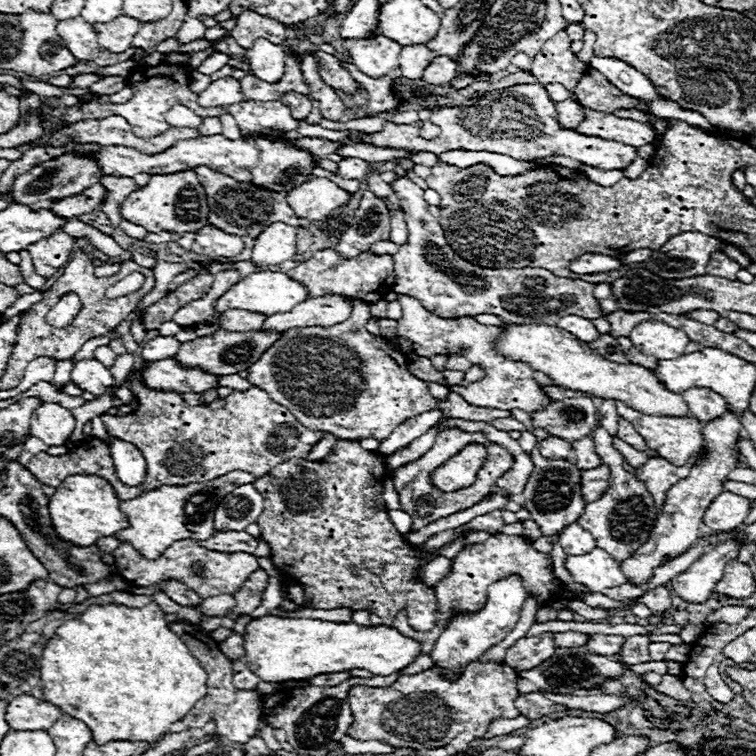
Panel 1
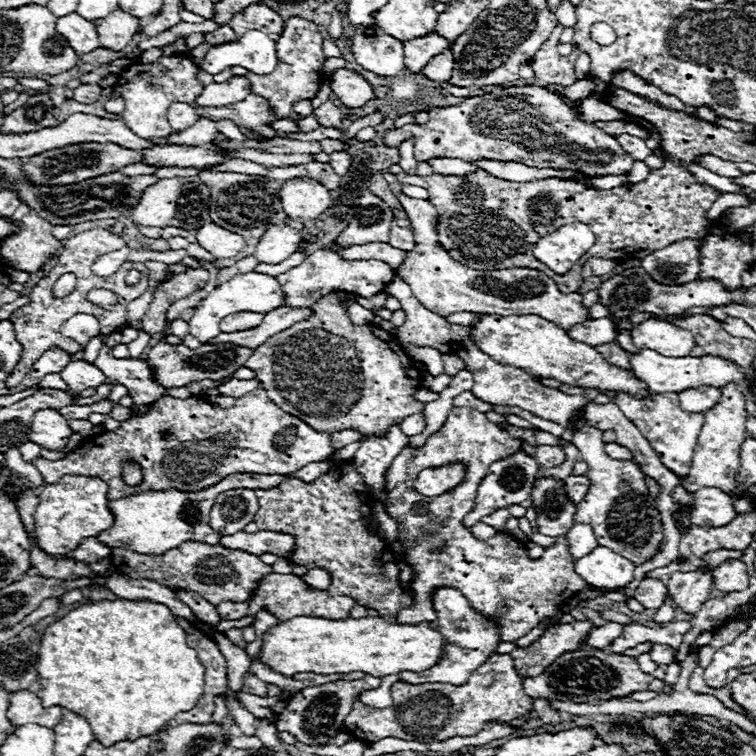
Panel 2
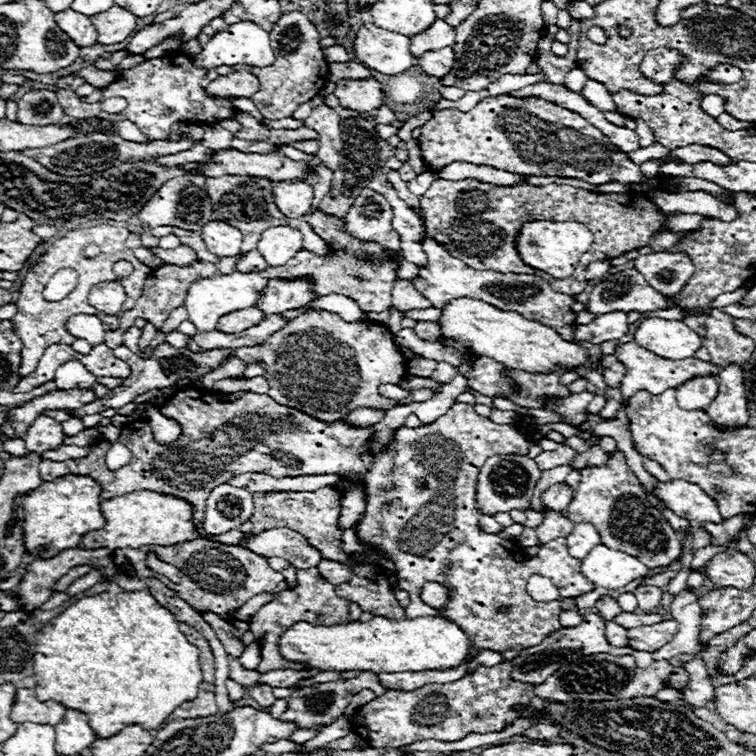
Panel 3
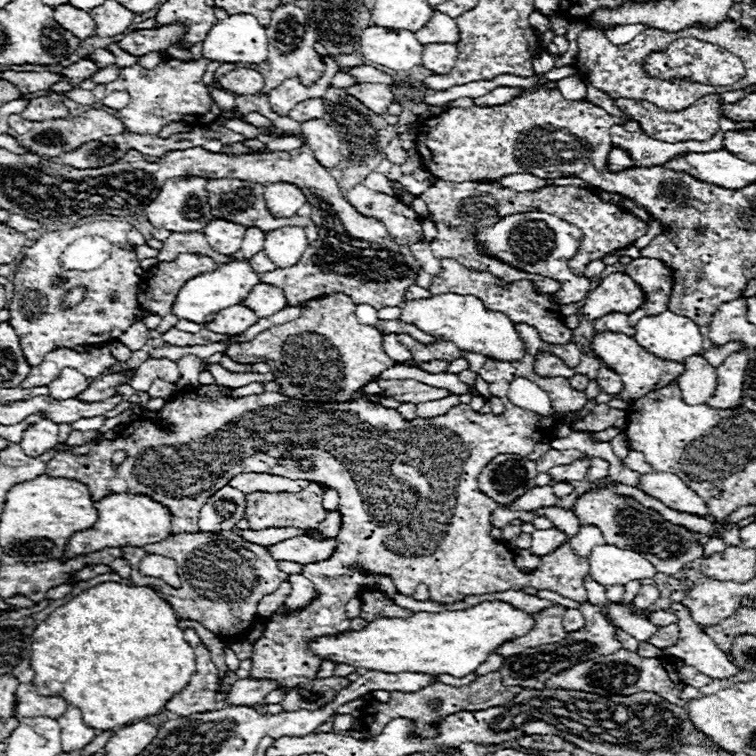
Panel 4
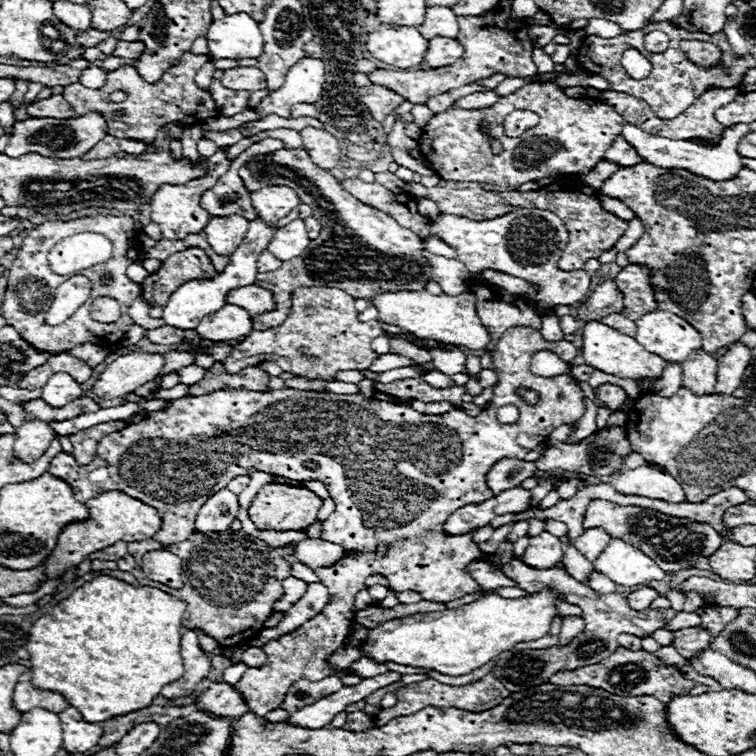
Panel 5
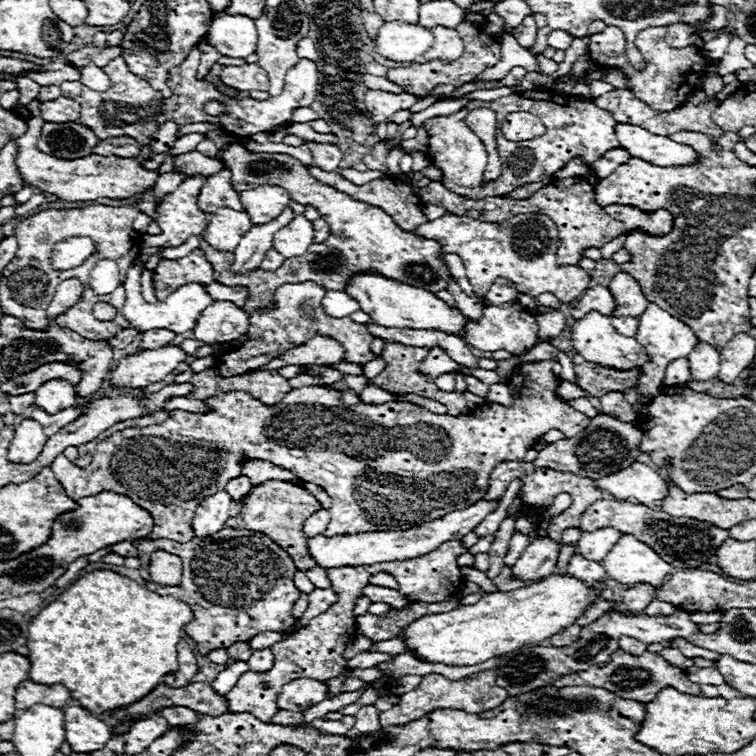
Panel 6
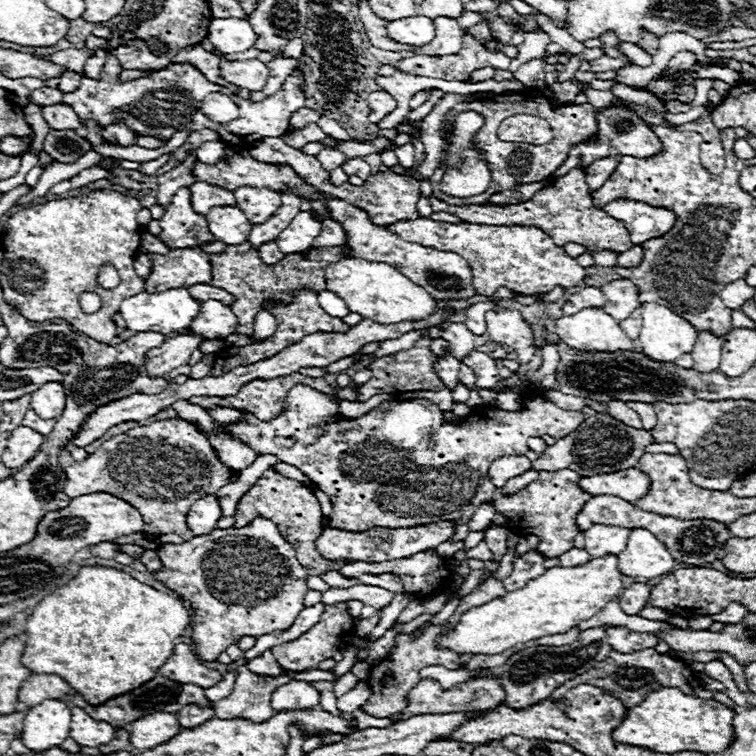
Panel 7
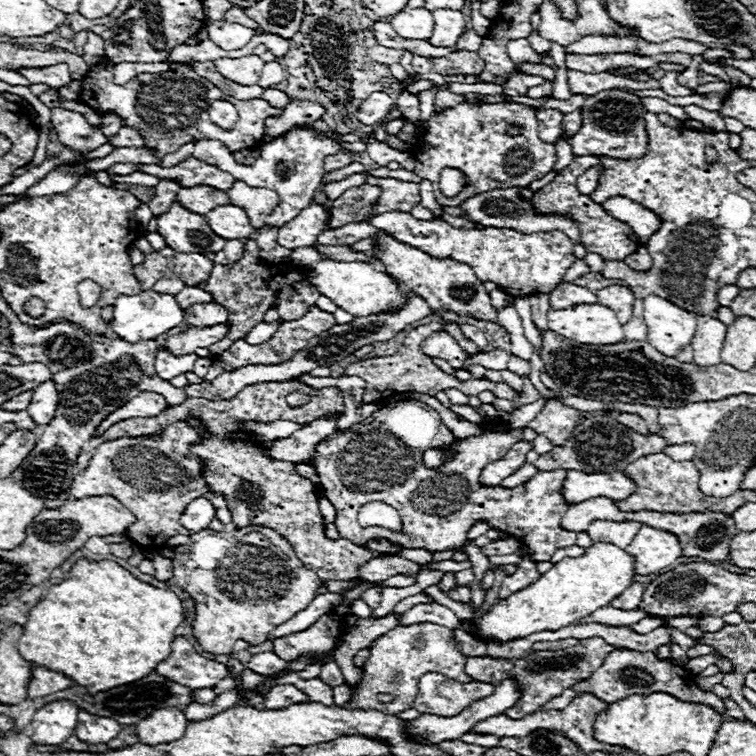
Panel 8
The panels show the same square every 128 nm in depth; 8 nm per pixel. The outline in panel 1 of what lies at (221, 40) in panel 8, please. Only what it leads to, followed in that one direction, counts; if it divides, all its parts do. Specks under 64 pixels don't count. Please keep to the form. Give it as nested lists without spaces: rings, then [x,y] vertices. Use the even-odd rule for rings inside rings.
[[[258,38],[244,56],[244,62],[250,64],[252,72],[260,80],[268,80],[270,84],[282,78],[284,74],[284,50],[278,44],[272,44],[266,38]],[[214,52],[214,54],[208,56],[196,70],[202,72],[202,74],[208,74],[208,76],[210,76],[210,74],[214,74],[216,70],[220,70],[222,66],[226,66],[228,60],[230,60],[228,54],[224,54],[224,52]]]

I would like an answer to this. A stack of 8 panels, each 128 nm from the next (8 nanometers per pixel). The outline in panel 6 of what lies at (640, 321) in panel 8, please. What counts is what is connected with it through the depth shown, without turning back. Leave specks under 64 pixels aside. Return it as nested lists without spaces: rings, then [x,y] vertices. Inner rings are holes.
[[[614,316],[612,324],[614,324],[614,328],[618,328],[618,332],[622,332],[626,336],[636,336],[638,318],[632,318],[632,316]]]

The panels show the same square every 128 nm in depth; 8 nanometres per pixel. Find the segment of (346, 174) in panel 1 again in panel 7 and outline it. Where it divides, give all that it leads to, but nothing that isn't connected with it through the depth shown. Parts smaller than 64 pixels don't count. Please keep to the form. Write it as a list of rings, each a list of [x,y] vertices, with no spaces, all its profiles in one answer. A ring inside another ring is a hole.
[[[322,150],[316,158],[322,164],[322,168],[326,168],[328,172],[334,170],[334,168],[338,168],[338,166],[342,166],[348,160],[340,150]]]

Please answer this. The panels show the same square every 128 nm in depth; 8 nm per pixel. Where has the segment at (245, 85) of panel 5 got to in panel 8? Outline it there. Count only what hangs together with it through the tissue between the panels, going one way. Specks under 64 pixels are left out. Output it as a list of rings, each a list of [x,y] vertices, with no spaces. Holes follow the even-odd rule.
[[[242,56],[242,58],[220,58],[214,62],[218,72],[236,84],[258,84],[264,62],[260,56]]]

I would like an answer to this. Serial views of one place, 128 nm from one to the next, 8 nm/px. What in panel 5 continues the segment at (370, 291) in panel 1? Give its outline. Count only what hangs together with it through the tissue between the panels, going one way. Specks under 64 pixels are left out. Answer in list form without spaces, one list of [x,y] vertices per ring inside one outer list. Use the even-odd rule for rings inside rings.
[[[254,284],[252,286],[246,286],[246,288],[230,290],[226,294],[226,302],[246,308],[250,314],[252,312],[268,312],[274,306],[272,292],[270,290],[264,290],[264,288],[256,288]]]

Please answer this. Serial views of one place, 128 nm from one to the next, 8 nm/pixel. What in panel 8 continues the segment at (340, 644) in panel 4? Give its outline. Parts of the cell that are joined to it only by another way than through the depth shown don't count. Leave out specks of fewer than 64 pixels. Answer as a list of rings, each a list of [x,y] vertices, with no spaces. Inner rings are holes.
[[[596,542],[586,548],[582,556],[556,562],[546,574],[530,584],[530,588],[514,592],[514,596],[508,596],[506,600],[498,600],[498,604],[494,604],[494,608],[486,612],[482,620],[474,622],[474,626],[482,638],[496,638],[500,642],[528,636],[532,632],[558,630],[574,624],[602,606],[608,606],[614,596],[622,594],[632,584],[632,576],[634,556],[614,544]]]

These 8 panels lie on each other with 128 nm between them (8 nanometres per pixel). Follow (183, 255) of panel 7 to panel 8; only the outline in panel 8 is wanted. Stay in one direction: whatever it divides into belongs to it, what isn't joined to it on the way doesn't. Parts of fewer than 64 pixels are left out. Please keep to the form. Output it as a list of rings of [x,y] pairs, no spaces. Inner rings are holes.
[[[164,248],[162,252],[152,252],[146,256],[142,264],[132,266],[136,280],[142,290],[150,290],[160,278],[180,278],[188,286],[200,284],[208,280],[214,262],[202,254],[180,254],[172,248]]]

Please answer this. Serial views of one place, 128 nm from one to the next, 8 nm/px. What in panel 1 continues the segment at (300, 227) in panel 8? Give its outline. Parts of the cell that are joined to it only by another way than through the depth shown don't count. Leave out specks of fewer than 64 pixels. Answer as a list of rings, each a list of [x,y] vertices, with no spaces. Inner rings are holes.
[[[274,222],[256,238],[252,248],[252,262],[260,266],[274,266],[290,260],[296,254],[296,228],[284,222]]]

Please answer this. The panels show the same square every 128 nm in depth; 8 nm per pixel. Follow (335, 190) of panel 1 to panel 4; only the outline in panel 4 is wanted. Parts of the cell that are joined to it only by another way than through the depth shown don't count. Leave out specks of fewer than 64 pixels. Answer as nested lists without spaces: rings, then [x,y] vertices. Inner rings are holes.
[[[286,182],[264,186],[264,200],[266,200],[268,212],[272,216],[282,216],[282,218],[294,216],[298,208],[306,204],[306,196],[302,194],[302,190]]]

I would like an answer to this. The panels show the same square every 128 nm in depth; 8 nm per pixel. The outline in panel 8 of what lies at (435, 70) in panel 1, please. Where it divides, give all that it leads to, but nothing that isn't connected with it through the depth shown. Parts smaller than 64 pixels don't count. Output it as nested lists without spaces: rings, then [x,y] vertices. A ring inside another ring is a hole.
[[[438,8],[432,12],[434,16],[434,32],[430,36],[432,46],[450,46],[466,30],[466,16],[460,10],[446,10]]]

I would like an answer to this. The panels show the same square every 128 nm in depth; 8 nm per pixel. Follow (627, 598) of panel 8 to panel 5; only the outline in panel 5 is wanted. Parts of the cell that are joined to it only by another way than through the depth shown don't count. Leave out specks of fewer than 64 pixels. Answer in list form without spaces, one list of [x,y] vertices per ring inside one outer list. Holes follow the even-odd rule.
[[[642,586],[642,588],[638,588],[636,592],[630,592],[630,594],[628,594],[628,604],[630,604],[630,608],[634,608],[634,610],[644,610],[644,608],[648,608],[656,598],[658,598],[658,592],[656,592],[654,588]]]

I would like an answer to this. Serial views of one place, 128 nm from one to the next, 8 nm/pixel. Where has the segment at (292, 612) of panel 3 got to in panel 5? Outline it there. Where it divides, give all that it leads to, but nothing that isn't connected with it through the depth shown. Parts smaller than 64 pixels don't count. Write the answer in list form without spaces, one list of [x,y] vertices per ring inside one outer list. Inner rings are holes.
[[[510,328],[504,340],[492,354],[492,368],[498,370],[498,382],[494,386],[494,398],[488,408],[484,408],[478,416],[466,416],[462,410],[450,410],[440,416],[420,414],[410,406],[380,402],[374,398],[366,398],[364,394],[328,394],[328,392],[306,392],[306,390],[272,390],[272,392],[252,392],[252,390],[236,390],[226,388],[206,396],[184,396],[174,400],[174,404],[162,412],[152,412],[150,420],[140,424],[130,424],[120,432],[112,432],[98,442],[98,452],[88,466],[78,466],[72,454],[60,452],[50,462],[48,472],[56,478],[62,478],[74,492],[74,496],[82,502],[106,492],[118,490],[124,492],[152,508],[158,510],[162,518],[160,530],[154,534],[154,540],[162,546],[186,540],[196,528],[196,512],[198,508],[220,488],[226,488],[228,482],[236,476],[246,476],[256,470],[270,472],[274,476],[284,476],[298,482],[318,480],[322,482],[334,504],[336,512],[324,522],[322,538],[326,541],[340,544],[346,555],[334,566],[314,570],[322,584],[330,592],[330,602],[322,614],[310,618],[302,628],[282,636],[280,640],[272,640],[262,650],[268,654],[268,662],[264,668],[250,668],[234,686],[246,706],[264,718],[270,710],[280,708],[284,694],[288,688],[300,680],[322,680],[326,676],[336,674],[336,670],[326,662],[330,654],[334,654],[346,640],[352,628],[354,618],[354,598],[360,590],[366,590],[366,578],[372,574],[382,574],[388,578],[390,588],[396,592],[414,590],[422,596],[422,600],[430,602],[450,602],[462,598],[464,594],[474,594],[480,586],[466,572],[466,564],[470,560],[482,560],[484,554],[472,542],[470,534],[464,536],[446,536],[438,532],[438,528],[446,522],[446,518],[468,504],[480,504],[492,498],[490,488],[486,486],[486,474],[500,458],[524,459],[534,446],[542,444],[546,436],[562,426],[574,426],[586,412],[582,396],[584,392],[572,382],[570,376],[552,376],[542,378],[530,372],[532,354],[538,350],[550,350],[560,358],[574,358],[578,350],[572,342],[546,342],[538,330],[532,328]],[[518,388],[530,388],[538,392],[538,406],[528,406],[520,396]],[[504,404],[518,404],[520,420],[514,424],[500,424],[496,412]]]

